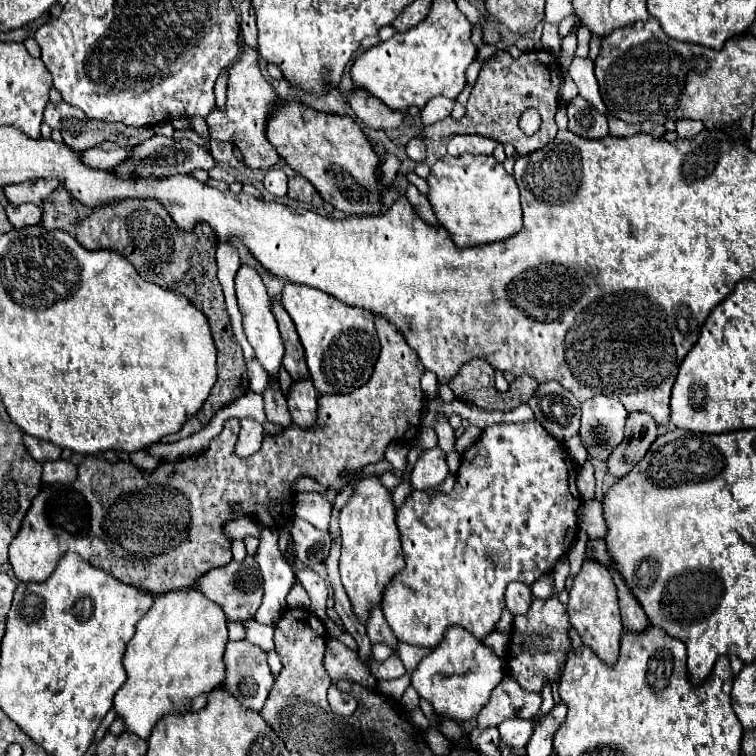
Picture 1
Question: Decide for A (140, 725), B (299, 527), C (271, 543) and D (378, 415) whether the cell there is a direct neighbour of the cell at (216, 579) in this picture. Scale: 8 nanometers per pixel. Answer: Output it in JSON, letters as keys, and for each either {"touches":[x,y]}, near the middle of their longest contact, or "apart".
{"A":{"touches":[213,601]},"B":"apart","C":{"touches":[262,585]},"D":{"touches":[212,569]}}

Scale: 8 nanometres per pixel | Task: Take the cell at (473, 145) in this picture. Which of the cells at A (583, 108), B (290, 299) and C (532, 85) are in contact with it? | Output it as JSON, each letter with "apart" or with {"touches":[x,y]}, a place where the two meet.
{"A":"apart","B":"apart","C":{"touches":[476,134]}}

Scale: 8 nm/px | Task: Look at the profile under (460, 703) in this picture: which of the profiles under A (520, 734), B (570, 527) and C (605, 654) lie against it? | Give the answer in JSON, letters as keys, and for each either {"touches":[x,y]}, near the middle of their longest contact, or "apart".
{"A":"apart","B":{"touches":[462,628]},"C":"apart"}

